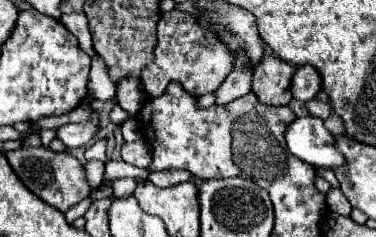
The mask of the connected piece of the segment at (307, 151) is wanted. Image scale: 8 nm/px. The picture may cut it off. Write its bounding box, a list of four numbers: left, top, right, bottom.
[286,117,344,169]

